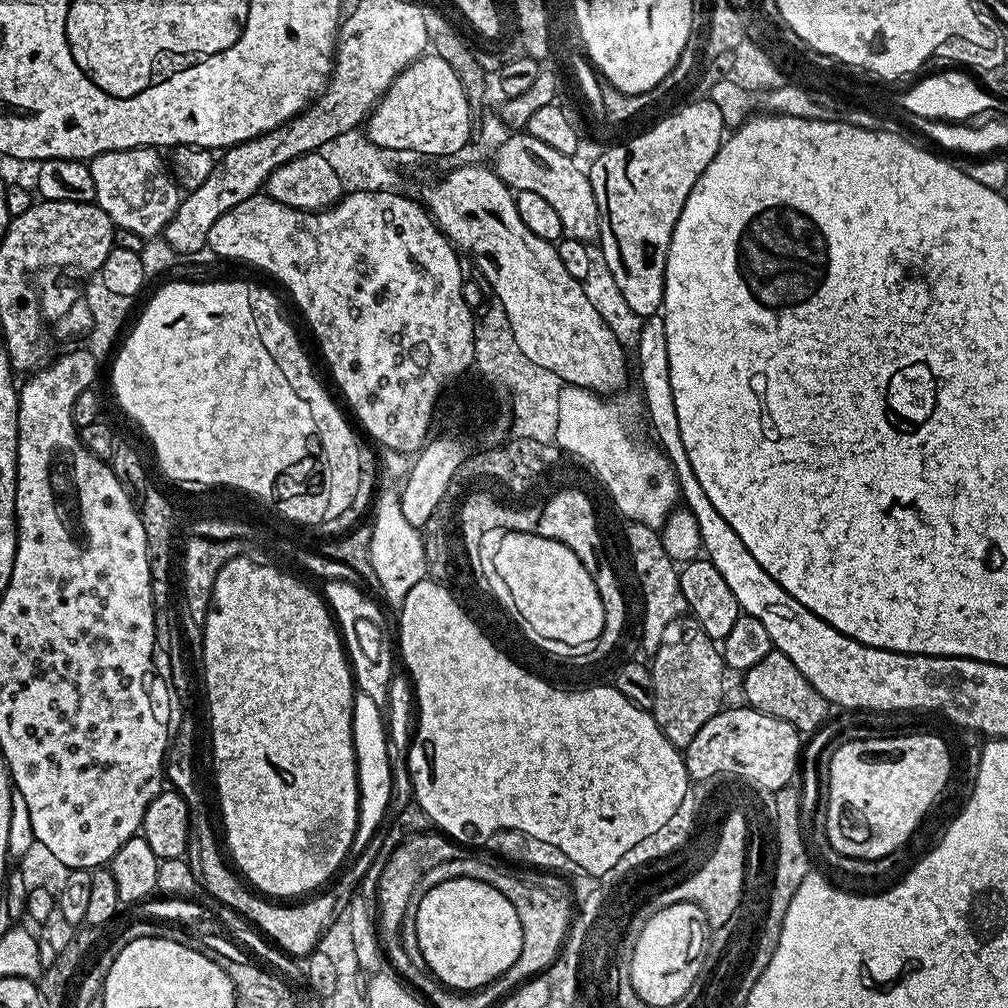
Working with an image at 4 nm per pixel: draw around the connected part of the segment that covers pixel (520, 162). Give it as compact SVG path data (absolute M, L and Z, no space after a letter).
M514 132L495 149L494 167L498 178L516 192L538 194L558 210L558 219L564 227L564 236L585 242L600 238L600 211L594 198L594 190L588 181L587 171L579 168L573 157L551 149L527 132Z

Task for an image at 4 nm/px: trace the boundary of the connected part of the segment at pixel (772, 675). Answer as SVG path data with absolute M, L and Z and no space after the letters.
M775 650L766 654L762 662L750 666L747 672L743 673L742 680L744 680L743 703L747 707L758 710L762 714L770 714L779 720L788 720L790 726L794 726L801 734L818 731L829 719L828 700L822 698L822 694L818 694L814 686L810 686L802 670L798 670L798 666L794 666L794 662L790 662L786 654Z

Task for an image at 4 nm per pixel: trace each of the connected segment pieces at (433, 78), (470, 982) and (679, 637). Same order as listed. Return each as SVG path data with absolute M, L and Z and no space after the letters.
M425 54L418 57L406 70L394 78L387 94L376 104L372 115L366 121L366 135L380 147L410 151L419 156L452 156L460 152L474 136L474 113L467 104L466 93L459 81L458 74L440 56Z
M477 880L442 882L419 897L414 913L418 946L427 971L441 984L453 990L475 990L501 979L514 966L522 950L522 924L518 922L514 906L489 884Z
M685 614L670 622L666 630L662 630L660 645L651 659L650 667L654 678L654 702L650 709L652 717L656 719L656 725L665 738L675 748L683 750L690 742L694 742L694 734L698 734L698 730L702 730L702 726L706 726L706 722L710 722L710 718L721 711L720 699L724 696L724 672L726 673L721 649L693 615Z

